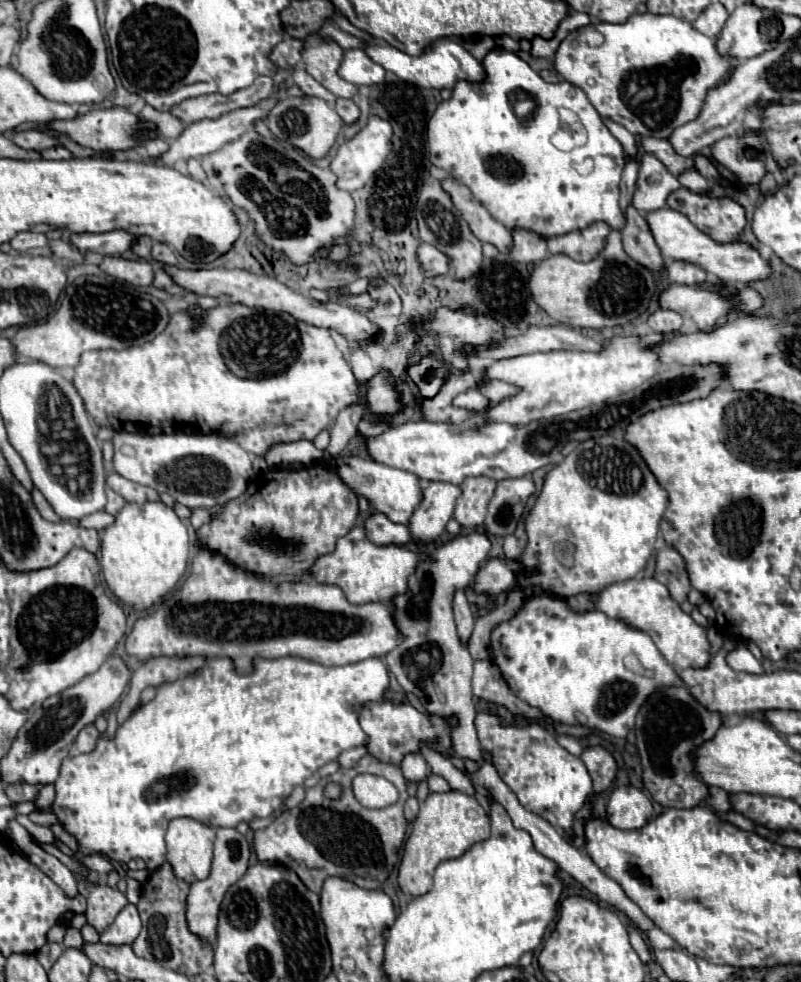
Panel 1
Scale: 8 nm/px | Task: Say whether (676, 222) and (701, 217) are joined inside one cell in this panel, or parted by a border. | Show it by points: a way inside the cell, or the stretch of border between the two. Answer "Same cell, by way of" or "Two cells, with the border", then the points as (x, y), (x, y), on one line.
Two cells, with the border (666, 207), (685, 214), (701, 232), (710, 236), (717, 244), (730, 244), (742, 241)

